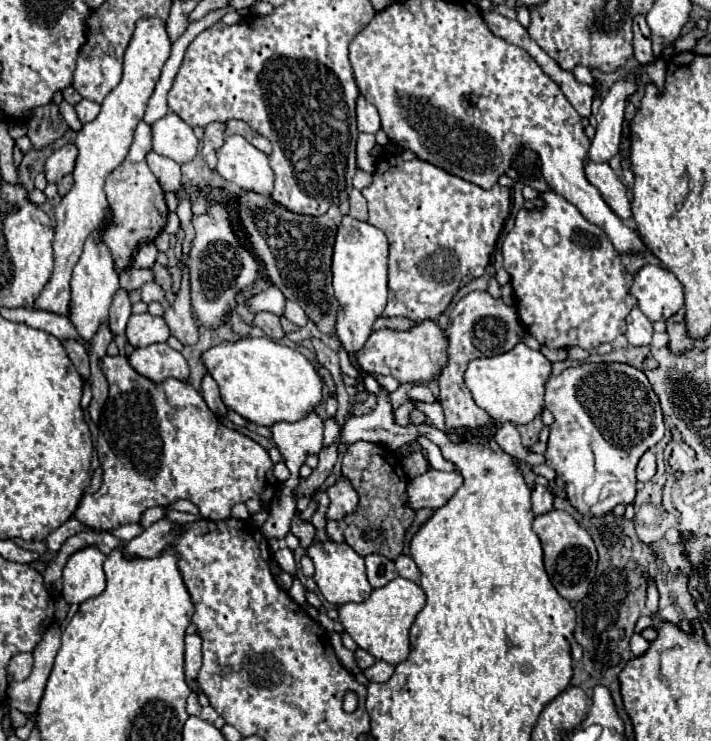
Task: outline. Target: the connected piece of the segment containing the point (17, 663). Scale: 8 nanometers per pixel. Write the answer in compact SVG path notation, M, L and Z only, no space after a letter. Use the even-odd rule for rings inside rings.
M15 654L9 662L9 680L25 680L29 674L31 674L31 668L33 668L33 654Z

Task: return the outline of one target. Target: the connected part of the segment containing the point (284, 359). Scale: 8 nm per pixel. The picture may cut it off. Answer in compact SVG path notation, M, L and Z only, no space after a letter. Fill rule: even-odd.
M241 338L233 344L217 344L203 352L203 364L219 384L225 406L261 426L297 422L323 400L323 380L315 366L301 352L271 338Z

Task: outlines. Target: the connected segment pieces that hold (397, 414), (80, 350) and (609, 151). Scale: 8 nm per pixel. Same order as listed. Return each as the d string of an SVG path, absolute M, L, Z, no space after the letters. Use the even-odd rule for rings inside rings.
M405 402L403 406L399 406L395 412L393 412L393 418L399 426L407 426L409 424L409 412L413 410L413 404L411 402Z
M65 340L63 346L65 346L71 362L75 364L77 372L81 374L81 378L83 380L89 380L89 356L87 356L85 346L79 344L79 342L75 342L75 340Z
M631 74L627 80L613 84L597 112L597 134L589 148L591 162L607 162L617 154L621 142L621 126L625 116L627 98L637 90L637 78Z

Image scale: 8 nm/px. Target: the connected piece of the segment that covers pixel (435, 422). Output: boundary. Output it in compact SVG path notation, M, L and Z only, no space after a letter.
M415 401L414 405L416 409L423 412L431 420L433 427L446 431L443 410L438 401L434 403Z

